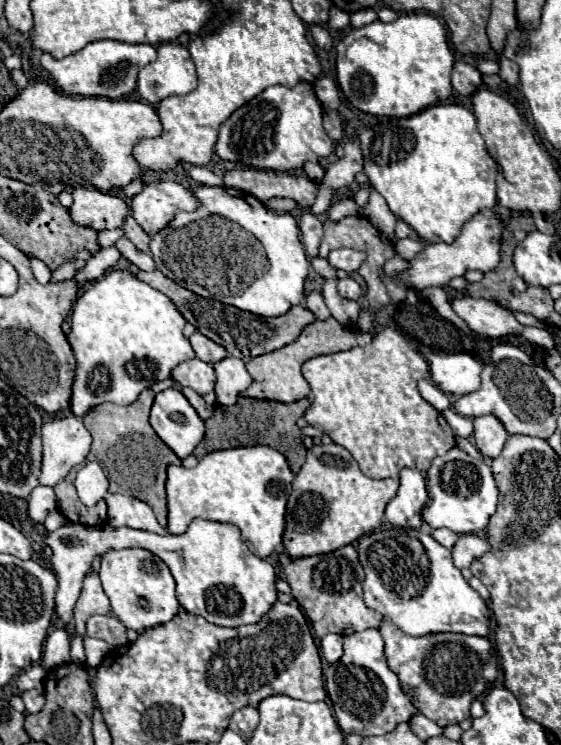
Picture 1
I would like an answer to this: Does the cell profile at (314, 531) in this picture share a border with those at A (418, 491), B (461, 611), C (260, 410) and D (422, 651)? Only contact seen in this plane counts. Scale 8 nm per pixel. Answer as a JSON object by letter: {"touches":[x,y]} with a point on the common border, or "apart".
{"A":{"touches":[391,499]},"B":{"touches":[367,533]},"C":{"touches":[303,463]},"D":"apart"}

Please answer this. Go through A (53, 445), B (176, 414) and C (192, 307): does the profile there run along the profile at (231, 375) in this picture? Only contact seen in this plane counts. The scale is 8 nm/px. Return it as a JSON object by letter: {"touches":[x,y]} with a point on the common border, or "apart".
{"A":"apart","B":"apart","C":{"touches":[236,357]}}

